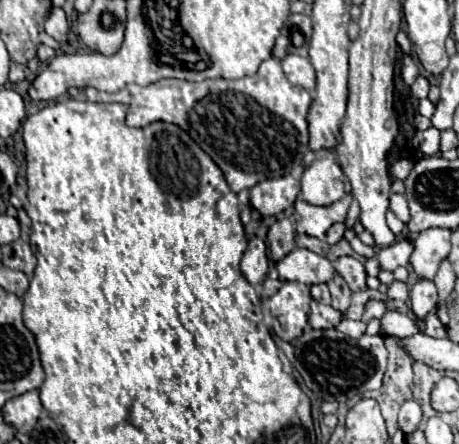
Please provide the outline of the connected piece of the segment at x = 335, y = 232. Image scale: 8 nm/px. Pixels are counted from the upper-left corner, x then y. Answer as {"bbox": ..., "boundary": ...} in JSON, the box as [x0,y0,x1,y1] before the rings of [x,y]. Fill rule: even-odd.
{"bbox":[326,223,346,245],"boundary":[[[334,223],[334,225],[328,229],[328,233],[326,233],[326,243],[330,243],[330,245],[338,243],[338,241],[342,239],[342,235],[344,235],[344,229],[346,229],[344,223]]]}

